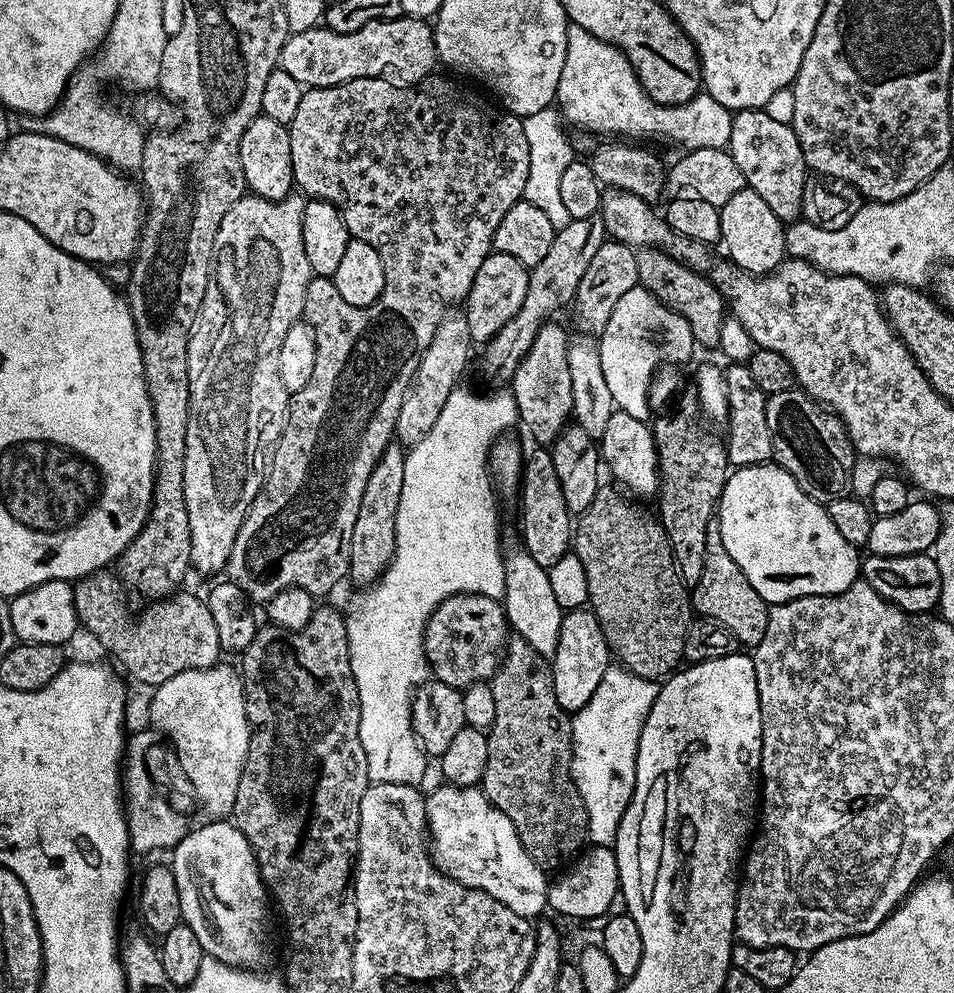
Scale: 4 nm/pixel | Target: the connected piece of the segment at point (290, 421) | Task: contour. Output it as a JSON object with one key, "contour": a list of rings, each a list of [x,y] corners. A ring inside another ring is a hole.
{"contour":[[[433,74],[428,79],[411,86],[375,76],[336,84],[333,88],[308,88],[302,94],[298,114],[294,114],[291,127],[288,129],[292,151],[292,178],[295,187],[305,197],[325,200],[334,205],[340,213],[343,213],[349,237],[366,242],[374,246],[374,250],[378,250],[382,258],[384,285],[382,294],[370,307],[356,308],[351,307],[350,302],[343,301],[342,294],[334,286],[331,277],[314,276],[307,284],[303,319],[314,330],[314,374],[310,374],[310,382],[306,382],[306,386],[291,393],[288,416],[284,420],[284,429],[276,447],[272,450],[264,484],[258,490],[238,530],[238,538],[234,538],[234,550],[230,550],[226,569],[227,579],[240,587],[253,602],[259,602],[259,600],[266,602],[287,588],[301,588],[314,598],[321,598],[320,596],[326,595],[340,579],[348,576],[350,534],[354,534],[354,521],[358,518],[358,506],[362,506],[362,490],[366,490],[366,478],[370,478],[370,470],[374,470],[378,458],[382,458],[382,450],[386,450],[386,446],[393,443],[398,410],[402,410],[402,398],[406,394],[408,383],[414,378],[414,370],[418,370],[418,362],[430,346],[430,340],[434,338],[434,330],[438,330],[446,313],[451,309],[448,307],[455,300],[463,301],[467,297],[470,286],[474,282],[474,274],[478,274],[478,266],[482,266],[488,253],[493,251],[492,239],[503,216],[522,199],[524,194],[530,169],[530,146],[526,142],[523,119],[513,116],[511,112],[497,106],[491,99],[488,100],[483,100],[478,93],[471,92],[470,89],[463,88],[462,85],[455,84],[454,81],[447,80],[439,74]]]}

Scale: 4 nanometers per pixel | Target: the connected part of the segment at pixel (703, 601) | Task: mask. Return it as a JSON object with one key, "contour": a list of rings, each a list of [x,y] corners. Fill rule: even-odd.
{"contour":[[[713,522],[706,526],[706,554],[702,578],[698,578],[698,582],[691,589],[690,603],[703,619],[726,626],[726,630],[730,630],[730,634],[734,634],[734,638],[738,638],[738,642],[745,649],[755,649],[762,642],[762,634],[766,634],[770,605],[762,599],[758,590],[754,590],[754,586],[750,586],[738,562],[734,562],[734,558],[726,554],[726,546],[722,546],[719,523]]]}

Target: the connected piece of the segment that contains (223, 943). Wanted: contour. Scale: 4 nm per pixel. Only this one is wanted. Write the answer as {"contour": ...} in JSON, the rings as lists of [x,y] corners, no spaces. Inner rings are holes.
{"contour":[[[216,818],[208,823],[212,824],[189,830],[186,838],[182,838],[182,842],[178,842],[170,852],[170,867],[178,882],[178,898],[182,902],[180,915],[183,923],[194,930],[198,942],[202,942],[206,956],[212,956],[235,968],[252,970],[264,956],[264,939],[268,936],[268,904],[270,908],[268,890],[260,877],[258,862],[246,834],[242,834],[235,823],[224,818]]]}

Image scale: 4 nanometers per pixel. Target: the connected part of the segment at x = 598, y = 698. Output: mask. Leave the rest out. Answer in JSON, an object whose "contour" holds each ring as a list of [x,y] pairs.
{"contour":[[[609,666],[606,674],[602,674],[602,682],[598,682],[598,690],[594,690],[590,702],[586,702],[586,706],[582,706],[582,710],[571,717],[572,776],[576,779],[580,797],[586,806],[588,840],[593,845],[612,846],[616,843],[616,831],[622,822],[622,814],[626,814],[626,806],[630,806],[636,785],[638,738],[650,714],[650,706],[654,706],[657,691],[657,681],[642,678],[623,666]]]}

